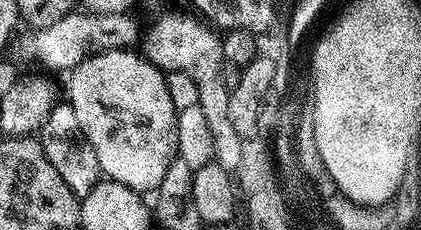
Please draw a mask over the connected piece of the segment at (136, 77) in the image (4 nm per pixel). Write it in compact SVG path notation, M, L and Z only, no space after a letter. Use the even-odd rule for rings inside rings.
M112 50L99 56L91 56L68 71L69 95L67 101L75 108L75 117L87 144L95 148L95 160L99 160L102 175L108 181L118 182L138 192L156 191L167 168L177 157L177 111L167 96L165 74L149 63L140 53L128 50Z

